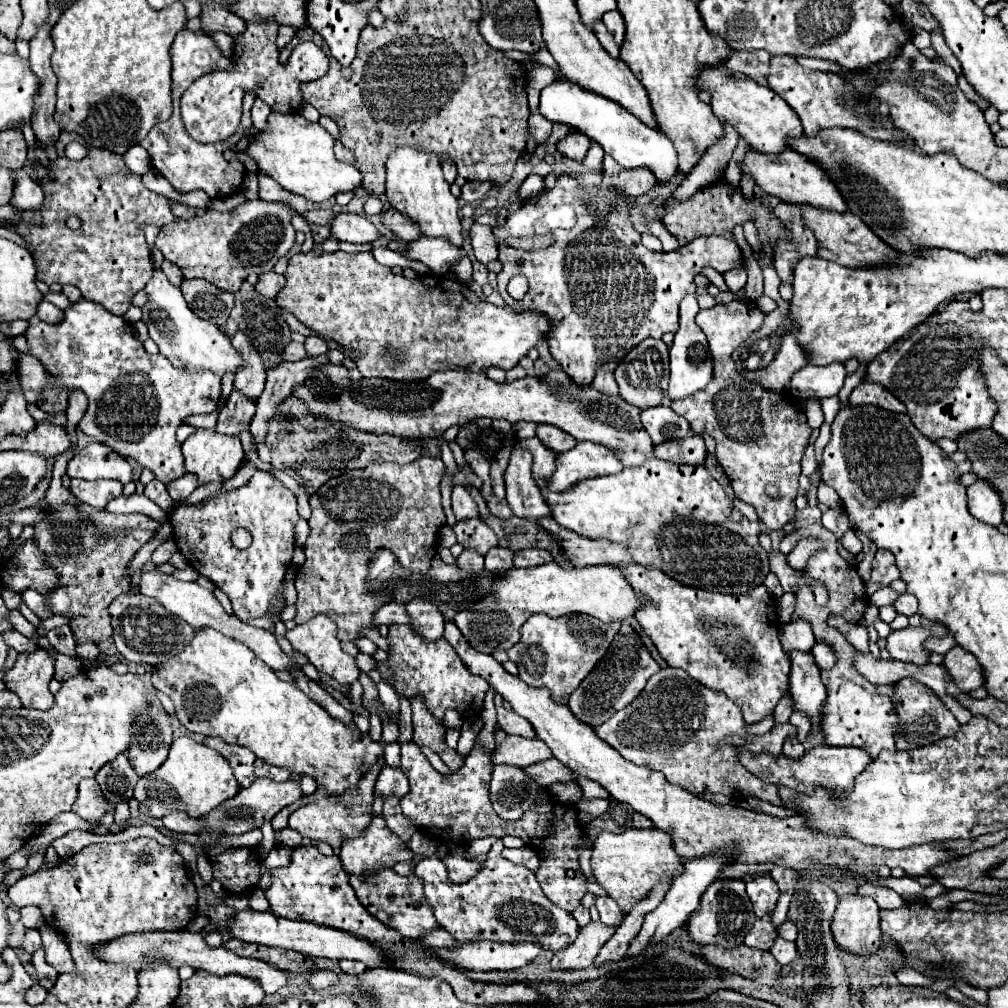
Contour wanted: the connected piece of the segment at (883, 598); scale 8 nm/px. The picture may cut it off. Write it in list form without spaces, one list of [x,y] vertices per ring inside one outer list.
[[[882,588],[872,596],[872,602],[880,608],[880,606],[890,606],[898,600],[898,592],[894,592],[892,588]]]

